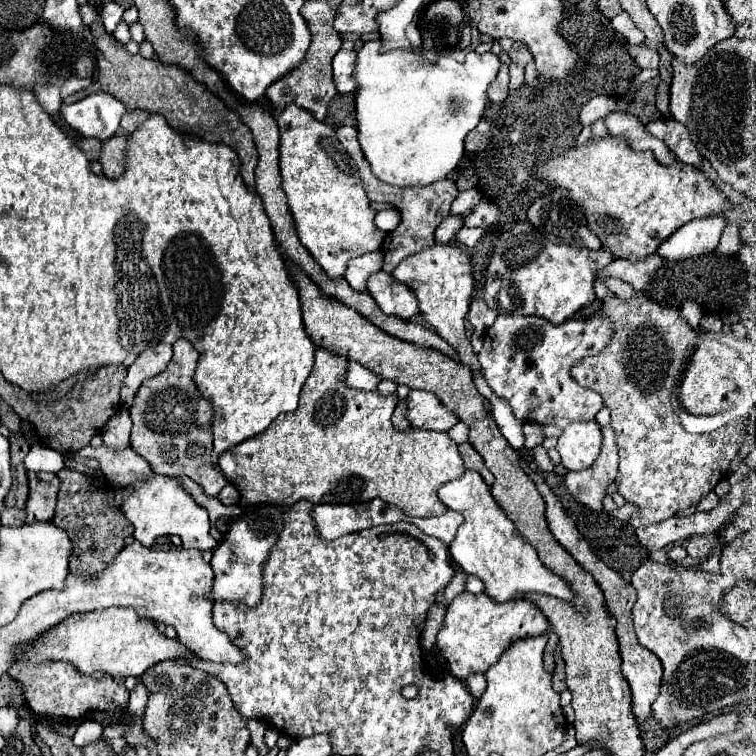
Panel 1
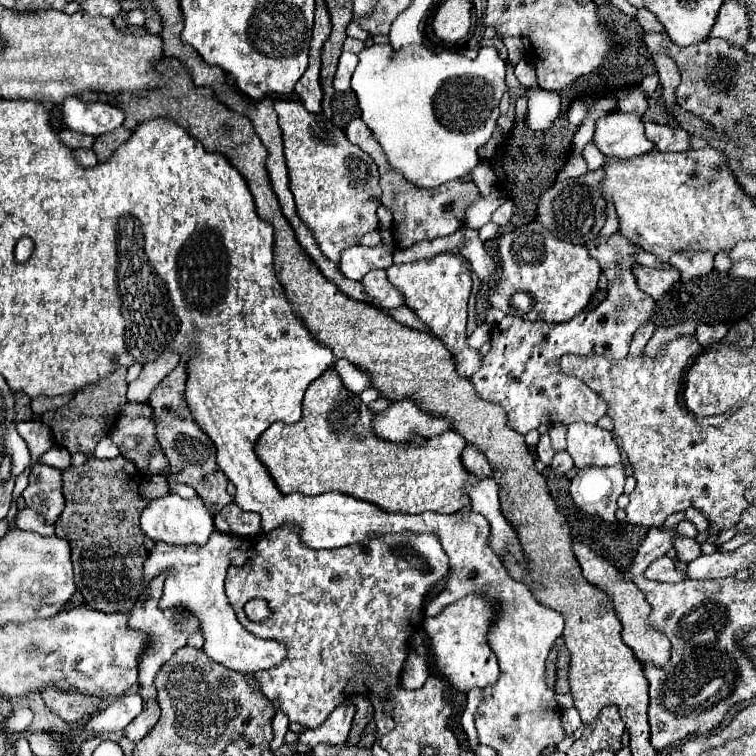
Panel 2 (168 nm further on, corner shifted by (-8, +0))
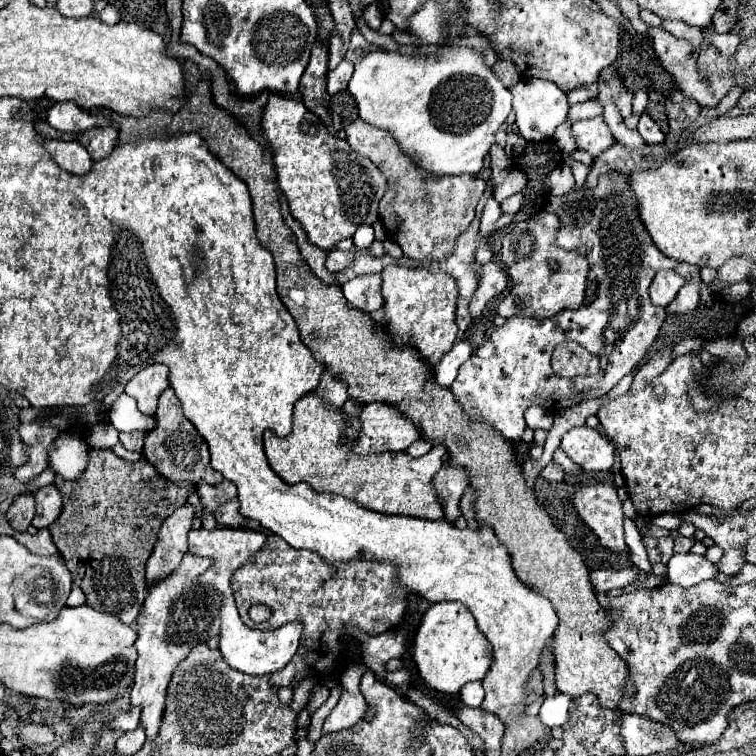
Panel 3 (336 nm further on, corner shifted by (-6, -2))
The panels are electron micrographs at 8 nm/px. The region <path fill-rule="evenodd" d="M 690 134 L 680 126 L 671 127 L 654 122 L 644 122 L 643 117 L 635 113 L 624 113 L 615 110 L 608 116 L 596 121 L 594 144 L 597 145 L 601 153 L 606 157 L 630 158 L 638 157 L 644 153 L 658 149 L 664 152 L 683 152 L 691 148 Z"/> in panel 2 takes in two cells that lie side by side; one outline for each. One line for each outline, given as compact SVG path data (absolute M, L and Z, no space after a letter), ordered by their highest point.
M619 110L596 121L592 141L606 157L638 157L655 149L645 135L643 117Z
M644 122L644 132L655 149L664 152L683 152L691 148L690 134L680 126L671 127L654 122Z

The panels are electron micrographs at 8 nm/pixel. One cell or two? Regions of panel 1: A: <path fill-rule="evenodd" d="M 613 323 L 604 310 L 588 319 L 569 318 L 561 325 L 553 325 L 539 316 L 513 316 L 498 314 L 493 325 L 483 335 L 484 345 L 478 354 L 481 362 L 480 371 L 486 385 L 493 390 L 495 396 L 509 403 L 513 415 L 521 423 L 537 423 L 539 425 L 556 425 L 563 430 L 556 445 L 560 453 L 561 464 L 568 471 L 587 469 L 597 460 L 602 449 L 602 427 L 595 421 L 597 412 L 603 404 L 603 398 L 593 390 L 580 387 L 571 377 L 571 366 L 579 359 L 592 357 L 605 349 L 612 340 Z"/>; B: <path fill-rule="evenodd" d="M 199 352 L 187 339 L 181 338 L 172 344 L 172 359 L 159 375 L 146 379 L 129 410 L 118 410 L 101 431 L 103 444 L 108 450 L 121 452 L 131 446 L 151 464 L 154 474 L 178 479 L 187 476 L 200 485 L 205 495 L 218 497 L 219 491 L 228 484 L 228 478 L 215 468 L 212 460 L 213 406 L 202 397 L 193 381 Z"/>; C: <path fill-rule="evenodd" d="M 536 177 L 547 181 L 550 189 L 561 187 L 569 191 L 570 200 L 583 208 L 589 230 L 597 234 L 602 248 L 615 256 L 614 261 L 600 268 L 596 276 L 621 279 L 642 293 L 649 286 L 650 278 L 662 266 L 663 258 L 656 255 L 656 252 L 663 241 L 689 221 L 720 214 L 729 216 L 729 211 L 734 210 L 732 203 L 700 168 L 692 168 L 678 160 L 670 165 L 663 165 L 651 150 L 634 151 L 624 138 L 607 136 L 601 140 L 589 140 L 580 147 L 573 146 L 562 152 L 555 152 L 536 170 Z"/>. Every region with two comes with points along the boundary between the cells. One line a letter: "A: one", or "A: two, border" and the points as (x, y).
A: two, border (594, 420), (571, 422), (561, 429)
B: two, border (128, 410), (131, 420), (130, 445)
C: two, border (655, 254), (640, 259), (615, 258)

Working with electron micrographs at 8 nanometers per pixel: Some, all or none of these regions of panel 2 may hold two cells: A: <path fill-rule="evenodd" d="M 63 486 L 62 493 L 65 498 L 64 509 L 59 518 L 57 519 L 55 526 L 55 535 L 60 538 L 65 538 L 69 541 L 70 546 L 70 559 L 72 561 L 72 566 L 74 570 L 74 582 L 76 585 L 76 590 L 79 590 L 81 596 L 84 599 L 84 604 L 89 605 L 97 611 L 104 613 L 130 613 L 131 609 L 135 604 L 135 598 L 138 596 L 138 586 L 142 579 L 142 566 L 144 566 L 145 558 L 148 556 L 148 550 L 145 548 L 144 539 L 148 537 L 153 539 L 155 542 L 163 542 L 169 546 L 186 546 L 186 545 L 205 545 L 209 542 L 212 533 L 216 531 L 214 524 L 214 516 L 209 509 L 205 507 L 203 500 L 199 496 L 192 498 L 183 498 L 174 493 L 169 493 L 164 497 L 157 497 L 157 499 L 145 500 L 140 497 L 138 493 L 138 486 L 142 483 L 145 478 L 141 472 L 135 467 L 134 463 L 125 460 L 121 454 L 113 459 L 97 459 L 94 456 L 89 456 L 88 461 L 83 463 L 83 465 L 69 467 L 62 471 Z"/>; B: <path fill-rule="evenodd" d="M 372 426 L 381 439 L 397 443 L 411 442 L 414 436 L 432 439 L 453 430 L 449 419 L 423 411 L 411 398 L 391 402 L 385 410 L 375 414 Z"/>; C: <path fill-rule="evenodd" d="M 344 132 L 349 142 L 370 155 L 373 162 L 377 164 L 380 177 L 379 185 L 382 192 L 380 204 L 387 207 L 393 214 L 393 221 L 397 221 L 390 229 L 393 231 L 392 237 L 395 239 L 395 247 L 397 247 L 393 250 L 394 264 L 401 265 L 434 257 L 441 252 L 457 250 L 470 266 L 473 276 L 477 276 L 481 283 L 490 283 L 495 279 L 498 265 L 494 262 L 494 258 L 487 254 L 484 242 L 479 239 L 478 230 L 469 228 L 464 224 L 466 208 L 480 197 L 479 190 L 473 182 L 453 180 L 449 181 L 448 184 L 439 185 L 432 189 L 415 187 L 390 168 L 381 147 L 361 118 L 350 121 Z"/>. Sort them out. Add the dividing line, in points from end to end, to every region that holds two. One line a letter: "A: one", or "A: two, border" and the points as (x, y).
A: two, border (148, 501), (139, 515), (140, 530), (146, 536)
B: one
C: two, border (464, 224), (451, 234), (444, 234), (429, 241), (422, 240), (407, 249), (397, 249)

